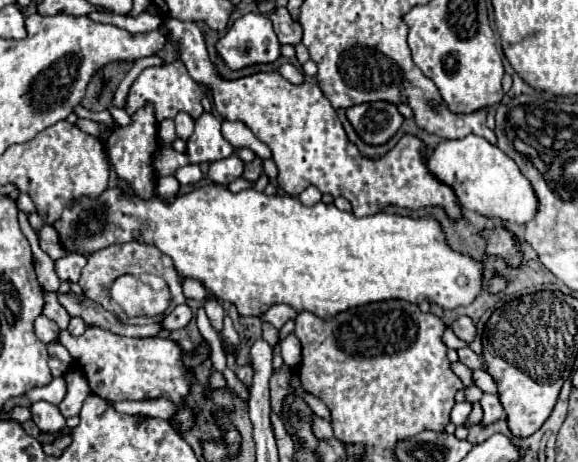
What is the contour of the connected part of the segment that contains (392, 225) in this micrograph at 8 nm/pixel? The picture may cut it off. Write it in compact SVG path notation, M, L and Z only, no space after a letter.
M209 183L205 189L199 187L187 195L179 195L173 205L165 205L159 197L141 201L127 197L119 189L107 189L95 203L83 197L77 205L67 207L53 227L59 237L63 237L63 245L81 255L127 241L155 245L173 259L181 279L191 277L201 281L211 295L237 305L241 315L259 315L269 305L285 303L297 309L297 313L311 311L317 317L331 317L351 307L389 299L403 299L415 305L429 301L443 309L457 309L475 301L481 291L485 271L481 261L447 245L445 233L433 217L413 219L397 213L355 217L353 213L339 211L335 205L317 203L307 207L297 197L267 197L255 189L245 189L235 195L227 187L215 183Z

